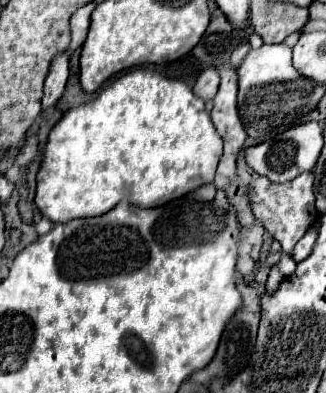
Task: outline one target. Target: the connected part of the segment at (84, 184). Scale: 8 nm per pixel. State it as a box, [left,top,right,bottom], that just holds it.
[35,68,223,224]

